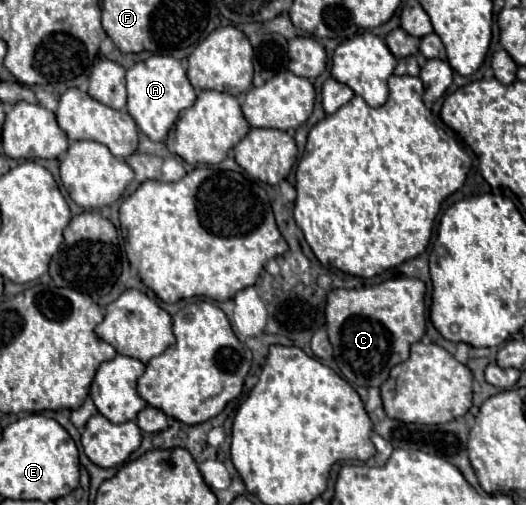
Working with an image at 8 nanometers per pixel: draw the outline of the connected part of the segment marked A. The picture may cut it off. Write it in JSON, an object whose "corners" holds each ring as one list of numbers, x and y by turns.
{"corners":[[151,55,145,61,135,63,125,73,127,85,127,113,135,119,137,127,151,139,163,141,183,109,195,103,195,91,187,79,187,73,179,59,171,55]]}

